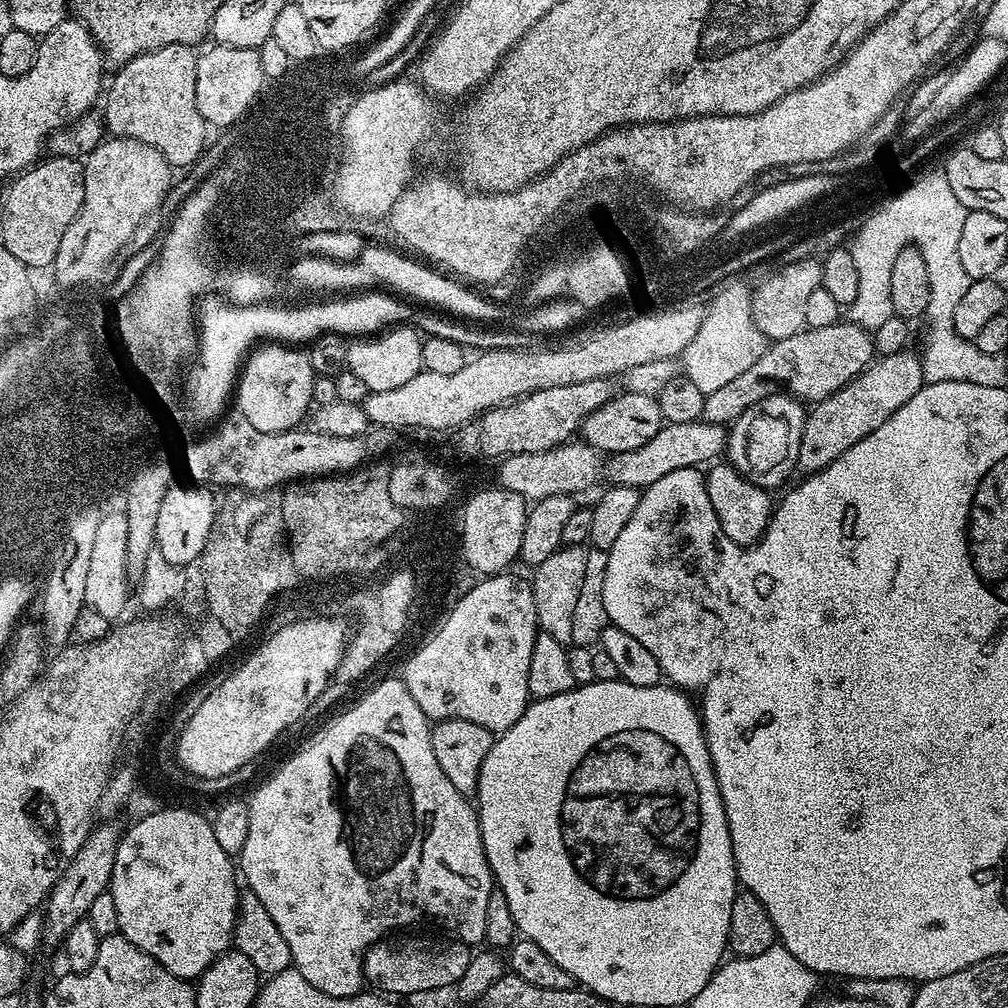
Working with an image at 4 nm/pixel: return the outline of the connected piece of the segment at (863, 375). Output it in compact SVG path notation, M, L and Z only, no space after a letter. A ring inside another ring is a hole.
M905 350L879 357L846 386L811 405L810 411L804 417L797 469L804 474L820 472L830 466L830 462L842 458L842 454L846 454L850 446L874 434L874 430L878 430L878 426L882 426L886 418L906 406L906 402L910 402L910 398L914 398L914 394L918 394L925 383L920 357L915 351L912 353L912 350Z

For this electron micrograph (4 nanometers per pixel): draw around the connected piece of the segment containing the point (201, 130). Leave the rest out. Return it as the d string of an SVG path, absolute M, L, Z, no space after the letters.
M171 44L155 48L153 52L138 54L133 60L119 65L116 77L109 79L106 91L102 96L102 123L113 137L121 140L137 140L146 142L146 146L154 146L167 158L173 169L180 170L192 164L204 152L204 143L209 143L210 125L204 121L198 110L196 101L196 65L197 49L190 44Z

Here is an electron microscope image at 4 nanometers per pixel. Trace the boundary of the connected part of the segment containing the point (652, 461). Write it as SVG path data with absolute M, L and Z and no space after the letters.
M703 418L694 422L665 423L658 430L658 434L654 434L654 438L646 442L646 446L638 446L638 450L615 453L607 461L606 476L612 479L609 481L613 485L621 484L643 490L658 482L658 478L666 478L666 474L674 470L704 466L723 457L727 447L728 428L725 425Z

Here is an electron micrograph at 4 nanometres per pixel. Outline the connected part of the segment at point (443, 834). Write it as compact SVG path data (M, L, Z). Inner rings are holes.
M403 679L384 680L374 685L353 708L334 717L321 732L314 733L265 784L257 786L247 806L250 810L250 831L246 834L246 846L242 846L238 857L243 883L247 891L258 894L258 902L266 906L270 918L274 918L274 926L278 926L282 938L286 938L286 946L290 946L292 955L292 967L302 974L302 978L306 978L306 982L310 982L310 986L318 986L322 994L330 994L334 998L357 996L366 984L364 955L368 947L385 939L391 928L416 924L423 916L430 923L445 928L448 931L445 933L451 934L461 944L476 946L484 940L486 905L494 891L494 877L482 844L480 818L473 801L465 793L454 790L454 782L442 774L442 766L438 766L438 758L434 758L432 724L418 702L414 702Z

